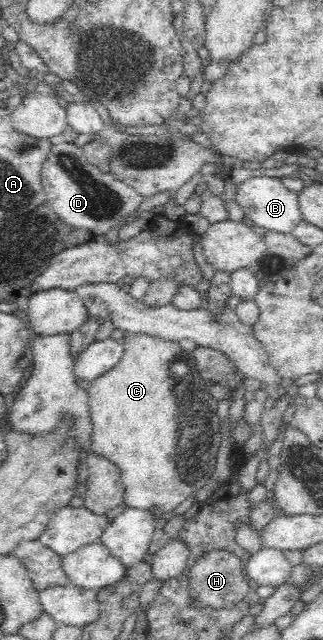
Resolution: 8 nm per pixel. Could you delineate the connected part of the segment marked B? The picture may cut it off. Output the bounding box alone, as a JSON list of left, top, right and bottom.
[236,176,303,234]

